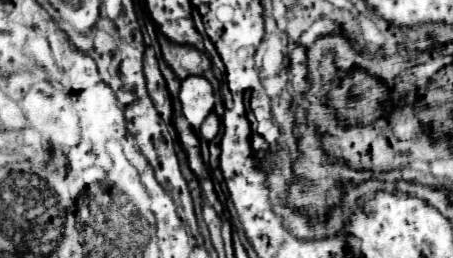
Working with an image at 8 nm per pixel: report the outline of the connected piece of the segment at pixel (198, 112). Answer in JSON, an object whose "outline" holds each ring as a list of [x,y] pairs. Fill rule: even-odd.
{"outline":[[[182,80],[180,86],[180,102],[186,120],[192,124],[192,128],[198,132],[206,114],[214,108],[214,92],[210,82],[186,82]]]}

